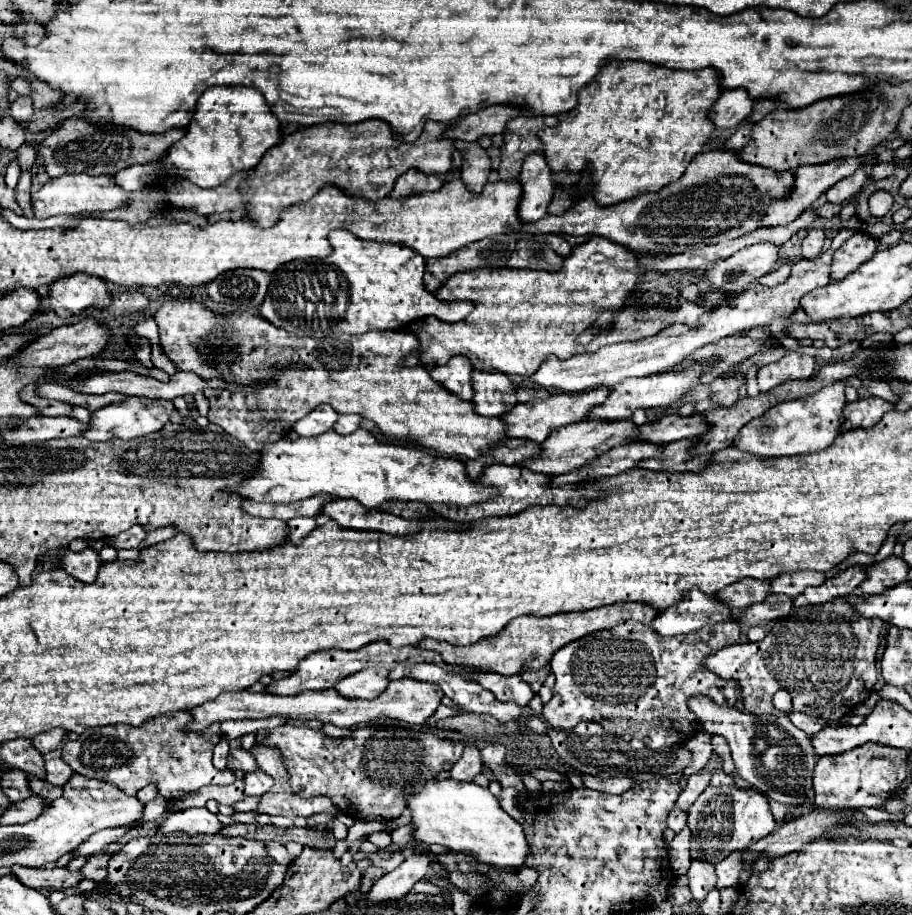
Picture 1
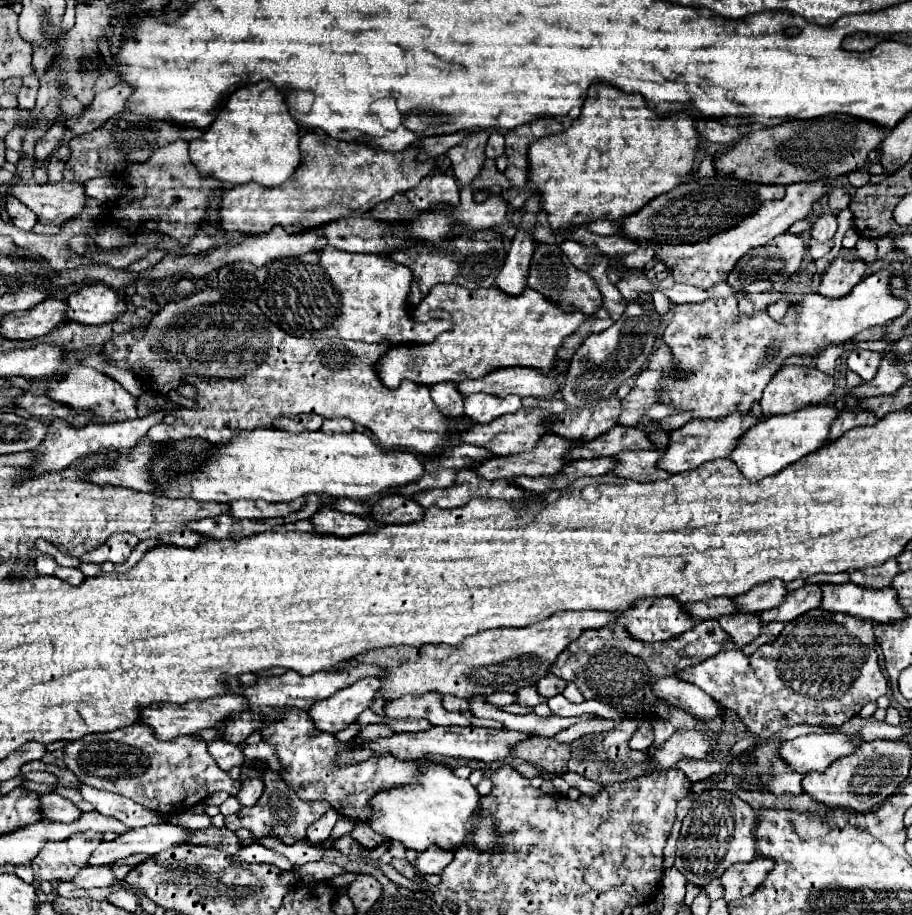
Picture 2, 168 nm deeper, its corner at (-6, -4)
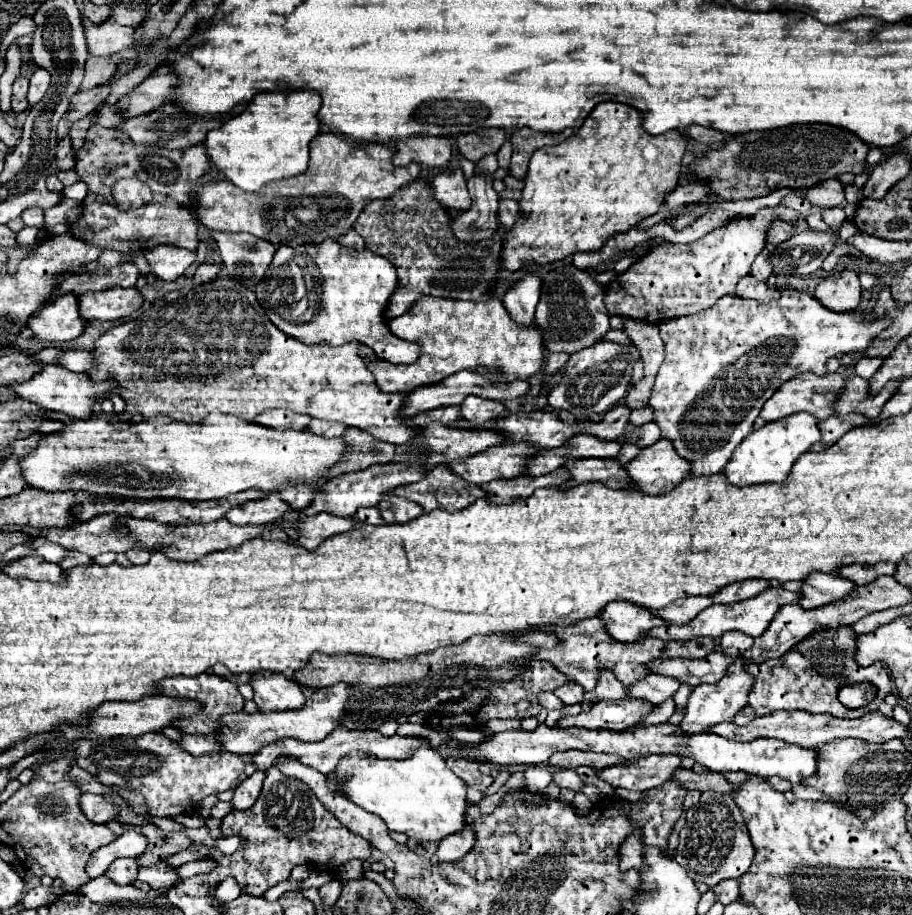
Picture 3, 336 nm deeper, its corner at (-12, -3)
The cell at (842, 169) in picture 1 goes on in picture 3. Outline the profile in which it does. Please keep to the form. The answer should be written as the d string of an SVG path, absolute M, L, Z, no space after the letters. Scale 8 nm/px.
M762 208L756 216L730 220L696 242L652 248L606 286L604 304L608 314L650 320L648 314L650 308L654 308L658 312L656 322L660 324L664 320L708 310L726 294L734 296L738 280L750 274L750 264L762 252L766 244L766 230L774 220L774 208Z

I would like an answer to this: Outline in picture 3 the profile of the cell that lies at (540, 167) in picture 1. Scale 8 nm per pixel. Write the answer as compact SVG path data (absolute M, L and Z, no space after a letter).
M524 272L522 280L518 280L506 292L502 302L516 324L532 326L538 298L540 298L540 278L532 272Z

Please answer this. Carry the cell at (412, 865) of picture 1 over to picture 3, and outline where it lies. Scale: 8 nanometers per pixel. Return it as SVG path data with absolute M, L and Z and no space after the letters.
M466 824L458 834L450 834L450 838L444 838L438 844L436 858L440 862L454 862L458 858L464 858L466 852L470 852L474 846L474 828Z

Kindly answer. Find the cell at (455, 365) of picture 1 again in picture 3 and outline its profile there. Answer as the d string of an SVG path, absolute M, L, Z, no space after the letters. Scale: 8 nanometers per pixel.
M446 406L446 408L426 412L426 416L430 416L432 420L442 422L444 426L448 426L448 424L452 424L452 422L456 422L460 418L460 410L458 410L458 406Z

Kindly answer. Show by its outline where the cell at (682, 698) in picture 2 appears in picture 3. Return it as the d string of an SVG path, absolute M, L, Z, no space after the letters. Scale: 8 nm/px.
M648 674L646 678L634 682L628 686L630 698L636 700L648 700L652 704L662 704L666 698L674 696L680 688L680 682L674 682L672 678L660 676L660 674Z

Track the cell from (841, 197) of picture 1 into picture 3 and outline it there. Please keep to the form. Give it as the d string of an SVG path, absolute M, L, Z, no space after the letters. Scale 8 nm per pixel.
M826 180L818 186L808 188L806 192L806 200L812 206L818 208L834 208L834 206L844 206L844 186L840 184L840 180Z

